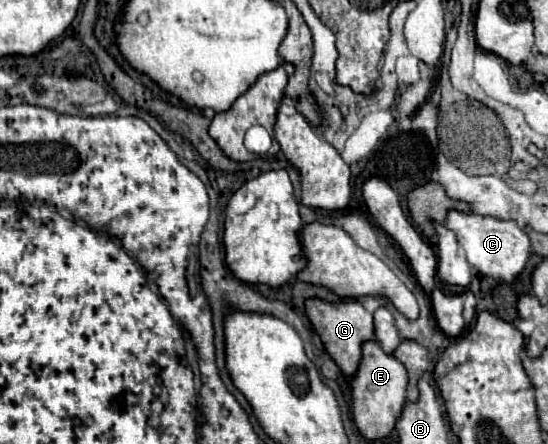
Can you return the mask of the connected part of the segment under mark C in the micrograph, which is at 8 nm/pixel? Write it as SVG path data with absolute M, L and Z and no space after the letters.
M450 211L446 217L446 227L454 231L460 247L466 253L468 263L482 275L488 275L502 283L512 283L524 271L530 257L530 239L516 223L482 217L476 213Z

